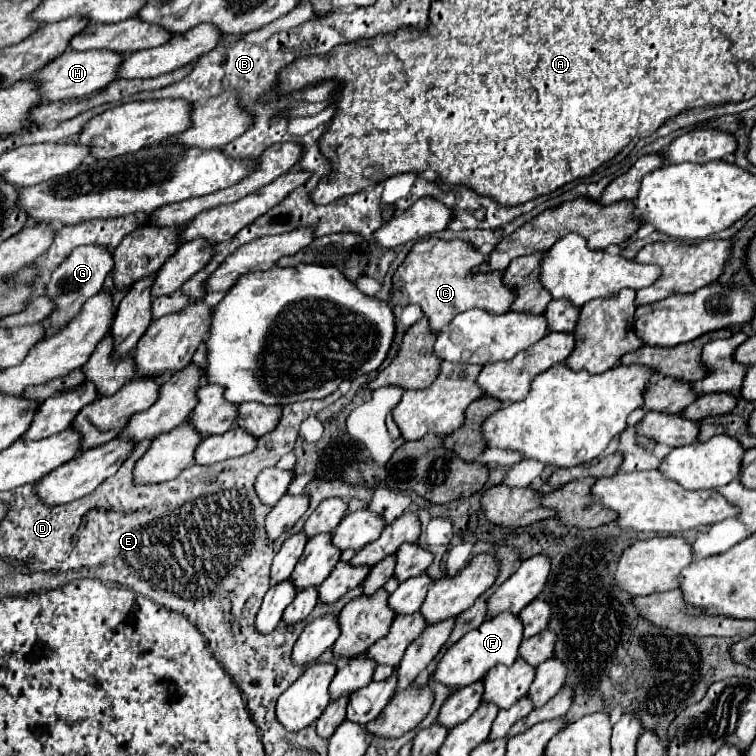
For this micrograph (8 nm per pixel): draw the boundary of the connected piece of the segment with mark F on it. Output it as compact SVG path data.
M500 614L496 618L490 618L482 622L476 630L470 630L466 636L462 636L456 644L452 644L442 660L438 662L436 670L432 672L432 680L446 684L452 692L470 686L478 680L482 680L496 664L512 666L518 658L518 646L522 642L522 622L518 616L512 614Z

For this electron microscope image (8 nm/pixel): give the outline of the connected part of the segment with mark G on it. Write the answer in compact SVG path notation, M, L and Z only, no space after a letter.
M80 246L76 248L54 272L52 278L48 282L46 288L46 296L54 302L54 310L50 314L50 326L52 328L64 328L70 320L74 320L80 312L82 306L86 304L88 298L92 298L94 294L98 294L102 290L104 278L110 274L114 262L112 262L112 254L110 250L102 248L102 246Z

